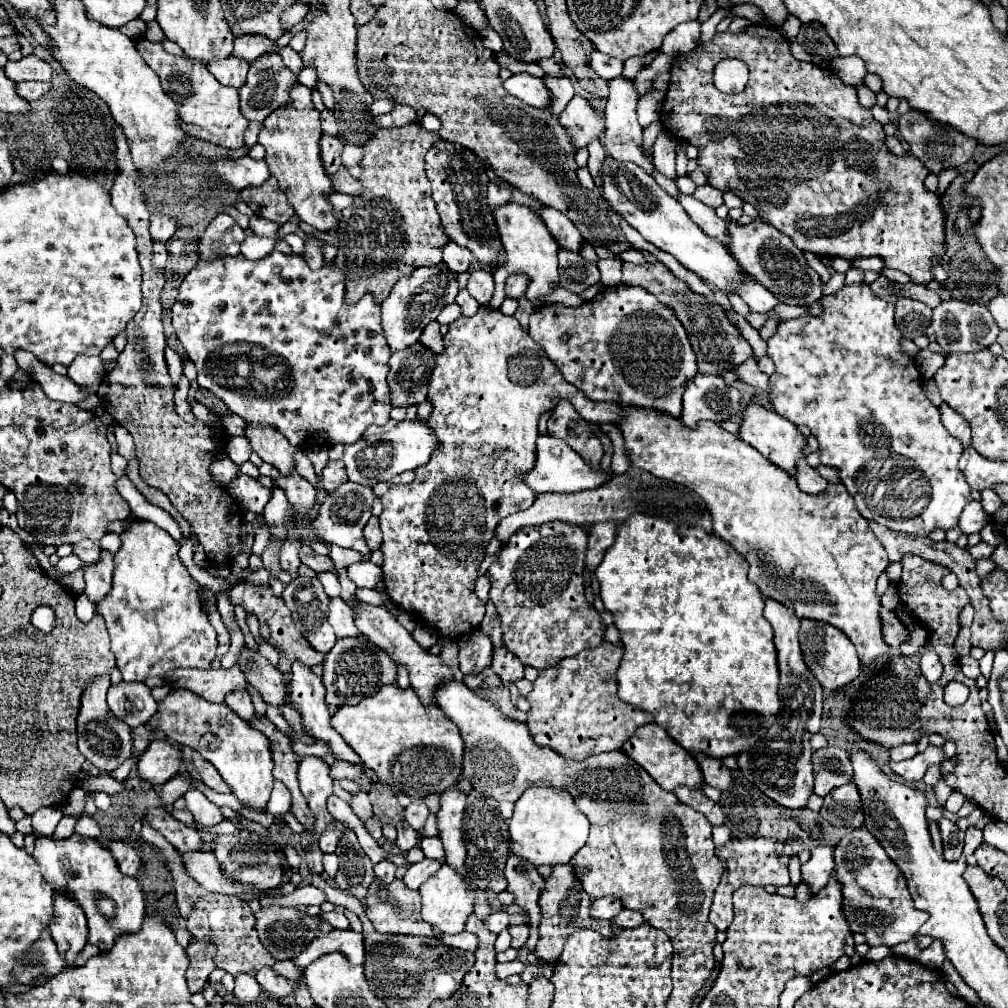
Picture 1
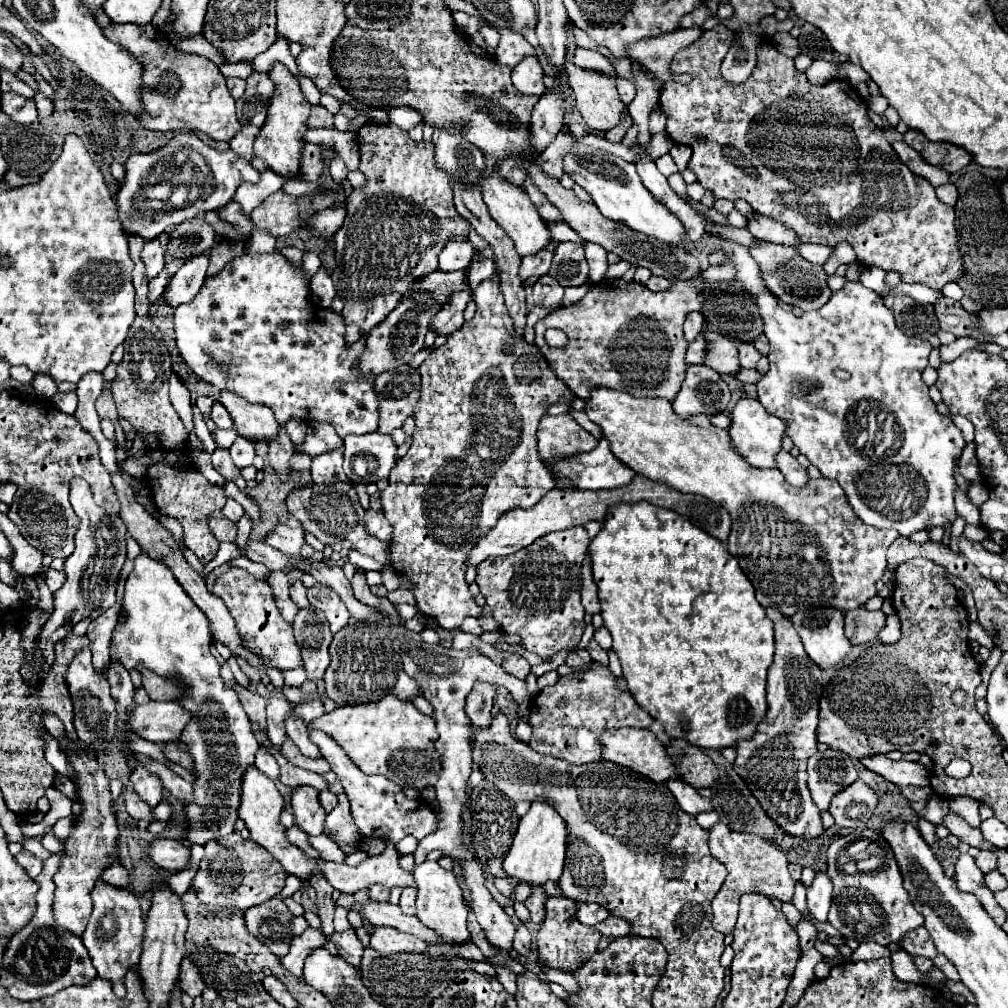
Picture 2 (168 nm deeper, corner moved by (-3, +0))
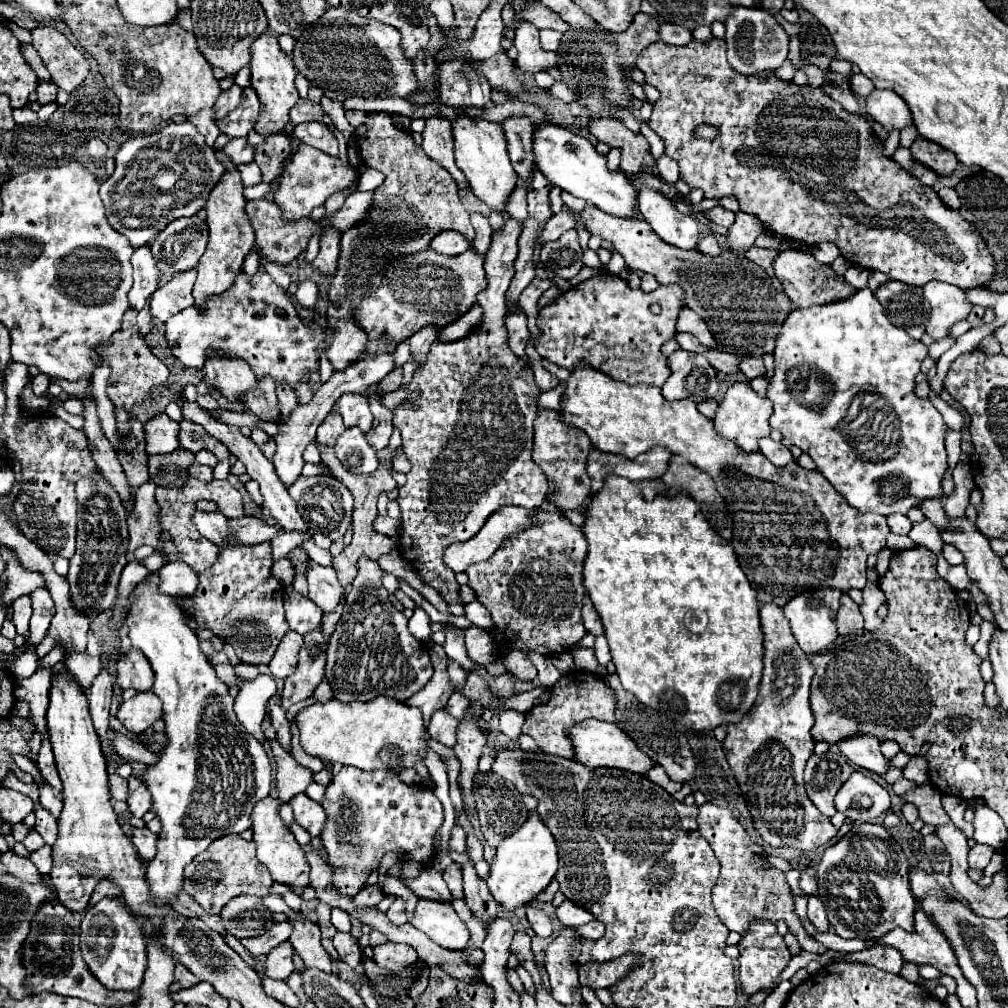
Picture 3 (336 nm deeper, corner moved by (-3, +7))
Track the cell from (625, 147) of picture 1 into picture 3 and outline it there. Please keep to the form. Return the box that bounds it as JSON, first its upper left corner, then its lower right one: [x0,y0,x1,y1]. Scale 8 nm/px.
[638,188,700,250]

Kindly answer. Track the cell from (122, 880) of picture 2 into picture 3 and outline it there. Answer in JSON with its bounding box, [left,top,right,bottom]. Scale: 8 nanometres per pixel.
[88,880,120,906]

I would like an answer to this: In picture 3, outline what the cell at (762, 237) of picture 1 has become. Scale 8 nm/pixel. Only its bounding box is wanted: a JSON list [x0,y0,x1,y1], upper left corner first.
[774,250,854,308]

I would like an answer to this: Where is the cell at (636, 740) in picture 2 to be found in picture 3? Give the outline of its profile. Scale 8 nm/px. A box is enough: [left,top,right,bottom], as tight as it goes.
[568,720,654,774]

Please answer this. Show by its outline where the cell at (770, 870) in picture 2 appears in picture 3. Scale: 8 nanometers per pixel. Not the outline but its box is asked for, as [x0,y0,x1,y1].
[696,802,828,954]

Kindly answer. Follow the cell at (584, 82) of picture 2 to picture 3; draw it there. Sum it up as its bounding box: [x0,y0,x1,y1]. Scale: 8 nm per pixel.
[588,118,654,178]

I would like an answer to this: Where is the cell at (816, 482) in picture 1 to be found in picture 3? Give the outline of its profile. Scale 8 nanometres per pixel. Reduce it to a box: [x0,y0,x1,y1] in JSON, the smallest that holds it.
[758,436,792,466]

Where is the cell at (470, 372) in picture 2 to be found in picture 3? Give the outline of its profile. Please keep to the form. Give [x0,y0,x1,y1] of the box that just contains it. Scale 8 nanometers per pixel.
[394,218,548,602]

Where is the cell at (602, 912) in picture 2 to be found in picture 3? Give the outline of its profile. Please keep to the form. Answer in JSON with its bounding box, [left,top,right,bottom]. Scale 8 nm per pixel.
[556,900,594,928]

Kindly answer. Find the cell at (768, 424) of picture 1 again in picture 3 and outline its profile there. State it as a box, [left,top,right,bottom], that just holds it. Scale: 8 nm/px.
[712,382,772,452]

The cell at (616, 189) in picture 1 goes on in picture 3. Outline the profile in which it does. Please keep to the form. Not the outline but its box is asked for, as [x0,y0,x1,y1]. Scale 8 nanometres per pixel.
[532,122,636,218]

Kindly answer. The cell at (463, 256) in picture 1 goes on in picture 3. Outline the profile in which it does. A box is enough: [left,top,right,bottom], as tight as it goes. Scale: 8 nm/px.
[430,230,470,256]

